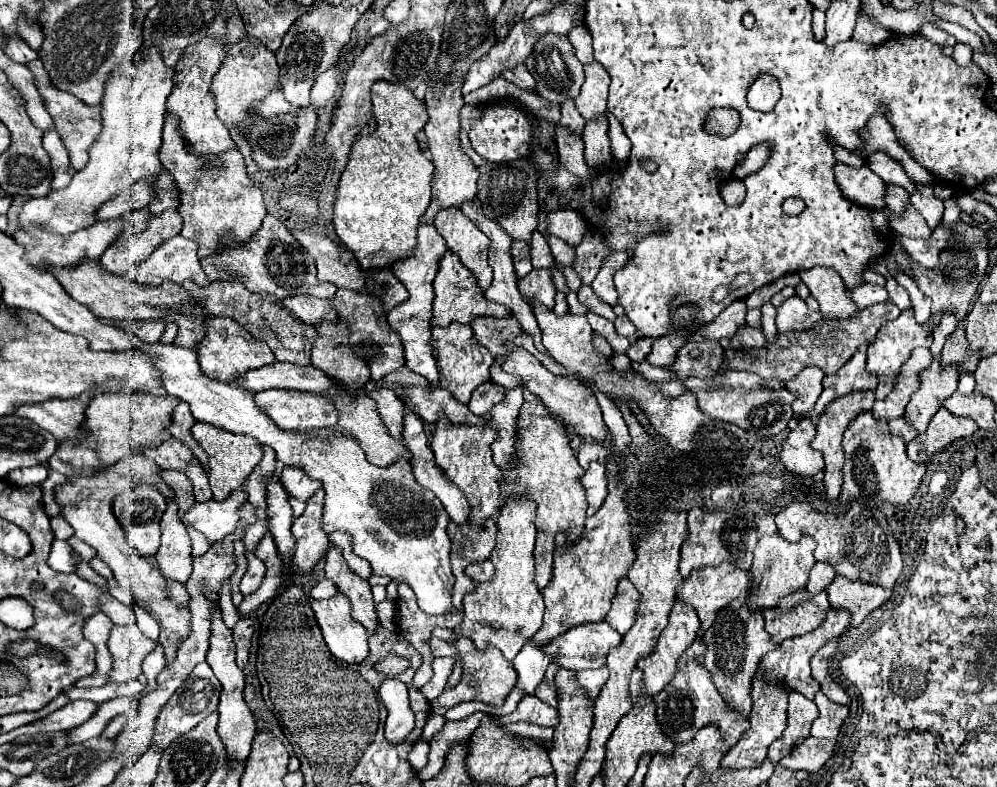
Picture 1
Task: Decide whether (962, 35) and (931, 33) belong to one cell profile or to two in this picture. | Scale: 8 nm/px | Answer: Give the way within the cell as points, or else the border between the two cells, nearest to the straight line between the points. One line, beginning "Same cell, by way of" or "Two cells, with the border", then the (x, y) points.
Two cells, with the border (931, 23), (935, 27), (942, 29), (942, 31), (946, 31), (946, 33), (952, 35), (952, 37), (954, 37), (954, 39), (956, 39), (958, 43)

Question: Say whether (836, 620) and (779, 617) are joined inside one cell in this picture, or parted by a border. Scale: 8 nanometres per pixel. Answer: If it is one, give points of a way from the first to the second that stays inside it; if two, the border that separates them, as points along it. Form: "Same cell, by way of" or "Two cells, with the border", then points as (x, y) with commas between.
Two cells, with the border (776, 646), (781, 645), (787, 639), (806, 635), (817, 627), (822, 626), (823, 621), (827, 618), (827, 613), (832, 608)

